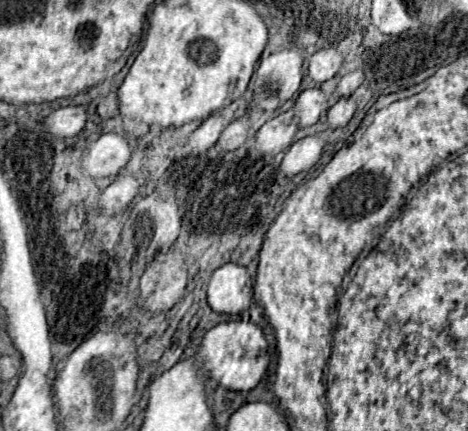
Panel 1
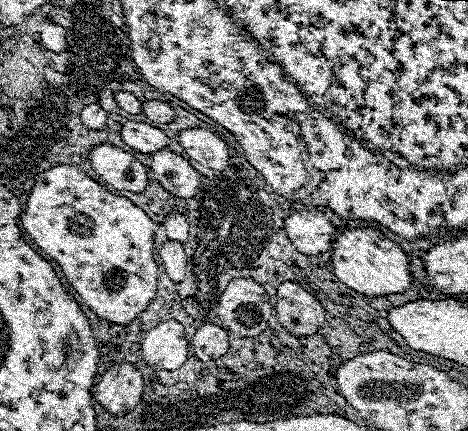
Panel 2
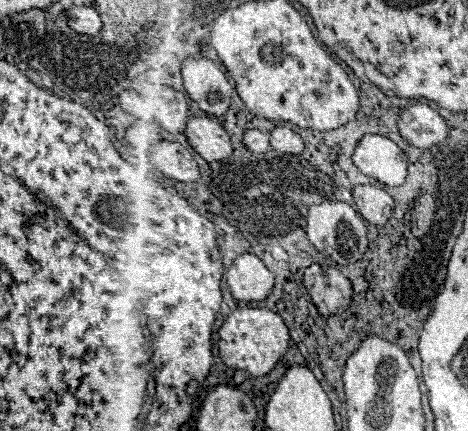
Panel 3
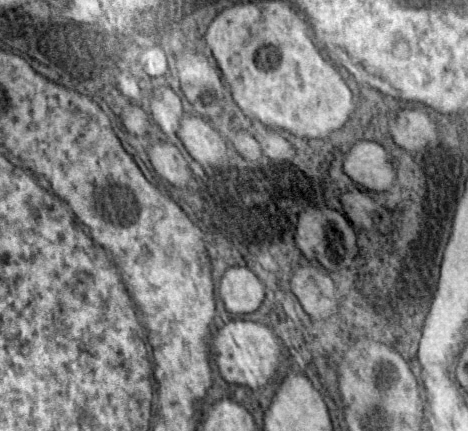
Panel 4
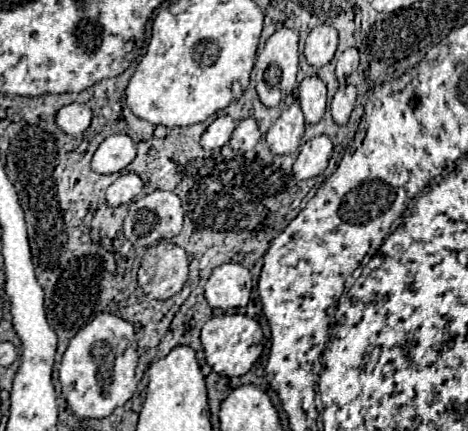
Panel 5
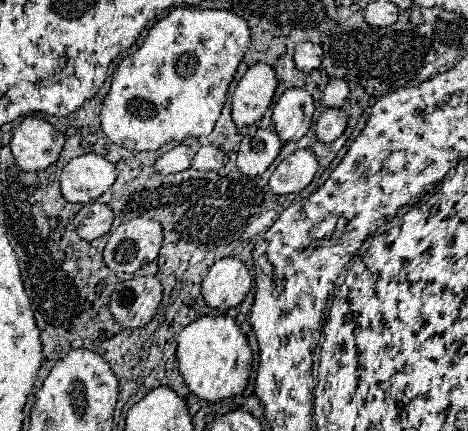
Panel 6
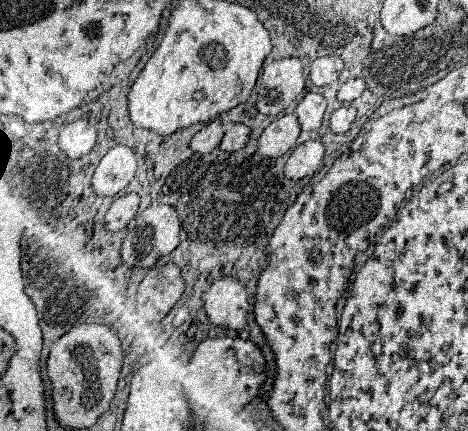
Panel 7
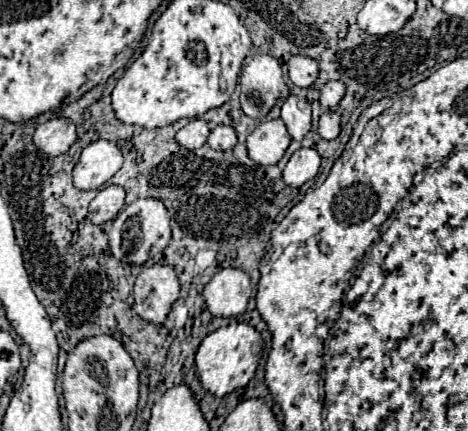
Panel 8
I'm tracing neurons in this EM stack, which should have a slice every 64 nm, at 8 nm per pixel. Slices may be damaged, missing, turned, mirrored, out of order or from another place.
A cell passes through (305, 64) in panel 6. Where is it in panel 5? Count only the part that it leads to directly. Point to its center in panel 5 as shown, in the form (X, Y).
(320, 45)

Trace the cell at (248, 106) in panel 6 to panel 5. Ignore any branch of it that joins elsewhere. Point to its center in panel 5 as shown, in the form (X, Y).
(277, 65)

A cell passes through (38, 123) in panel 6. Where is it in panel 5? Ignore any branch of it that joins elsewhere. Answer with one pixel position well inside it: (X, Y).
(73, 118)

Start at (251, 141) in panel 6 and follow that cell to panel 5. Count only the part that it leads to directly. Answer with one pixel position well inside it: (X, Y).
(284, 137)

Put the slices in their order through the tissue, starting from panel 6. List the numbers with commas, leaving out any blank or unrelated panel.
6, 2, 3, 4, 8, 7, 1, 5

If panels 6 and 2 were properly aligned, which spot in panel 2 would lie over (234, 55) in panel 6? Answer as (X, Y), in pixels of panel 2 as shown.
(83, 182)

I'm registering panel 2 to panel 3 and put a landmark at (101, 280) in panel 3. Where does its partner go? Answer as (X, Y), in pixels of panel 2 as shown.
(324, 92)

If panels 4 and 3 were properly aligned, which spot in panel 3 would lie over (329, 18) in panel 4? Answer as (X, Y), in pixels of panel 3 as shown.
(329, 14)

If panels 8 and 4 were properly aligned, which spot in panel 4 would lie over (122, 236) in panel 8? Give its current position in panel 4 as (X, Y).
(340, 238)

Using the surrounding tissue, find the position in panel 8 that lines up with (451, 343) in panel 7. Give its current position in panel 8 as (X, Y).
(458, 330)

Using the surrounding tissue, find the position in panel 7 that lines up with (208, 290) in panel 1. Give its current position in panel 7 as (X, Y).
(207, 300)

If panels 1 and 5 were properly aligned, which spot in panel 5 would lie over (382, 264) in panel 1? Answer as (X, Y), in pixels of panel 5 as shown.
(386, 263)

